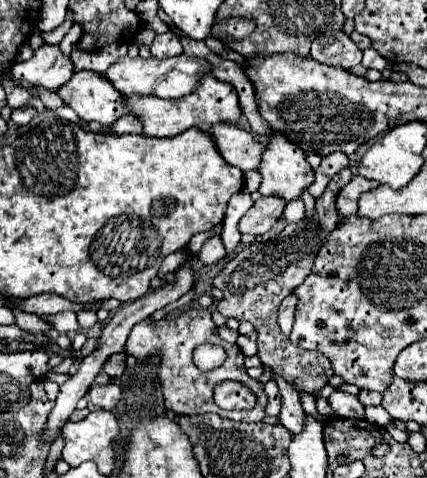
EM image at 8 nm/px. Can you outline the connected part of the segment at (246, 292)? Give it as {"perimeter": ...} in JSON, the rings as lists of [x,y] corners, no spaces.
{"perimeter":[[[344,169],[336,173],[326,191],[316,199],[316,213],[314,219],[302,219],[298,223],[288,223],[284,231],[276,239],[268,241],[256,241],[252,245],[246,245],[242,251],[234,253],[224,269],[214,277],[214,287],[218,287],[224,297],[218,301],[218,311],[224,317],[234,317],[238,321],[250,321],[258,331],[258,357],[262,365],[272,367],[276,373],[280,373],[294,389],[308,391],[314,397],[318,391],[328,383],[328,379],[334,375],[328,357],[316,351],[306,351],[300,347],[294,347],[288,337],[278,327],[278,305],[280,301],[290,295],[300,281],[304,281],[314,265],[314,259],[324,245],[326,237],[338,227],[340,215],[336,213],[336,195],[338,191],[350,181],[350,169]]]}

